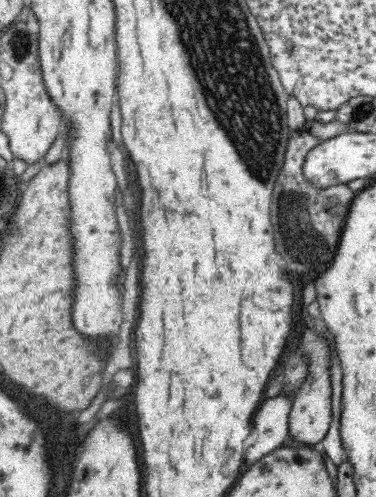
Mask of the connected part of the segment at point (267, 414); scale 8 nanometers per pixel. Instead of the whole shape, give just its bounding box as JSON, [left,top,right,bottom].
[245,395,292,464]

